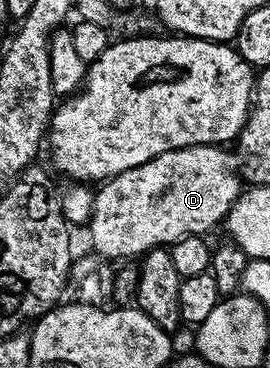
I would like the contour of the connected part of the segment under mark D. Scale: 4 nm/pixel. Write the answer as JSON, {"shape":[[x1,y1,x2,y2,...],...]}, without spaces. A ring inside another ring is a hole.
{"shape":[[189,145,183,149,173,149,164,155,156,155,148,163,140,163,140,167,132,167,109,178,95,192,94,205,90,208,88,230,90,229,90,245,95,249,93,252,99,258,138,259,149,249,169,247,182,237,206,235,213,225,221,226,226,212,244,188,239,170,236,165,234,169,234,161,226,151,217,145]]}

